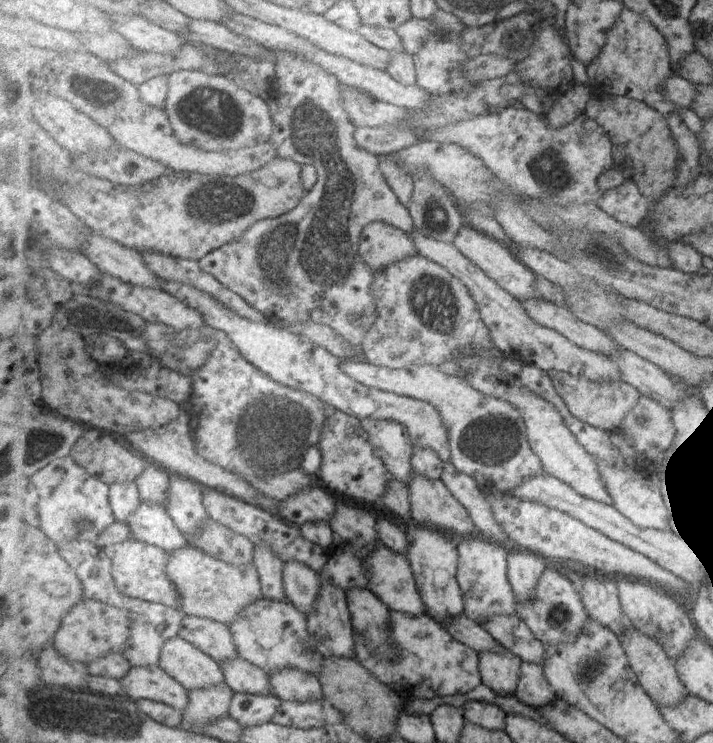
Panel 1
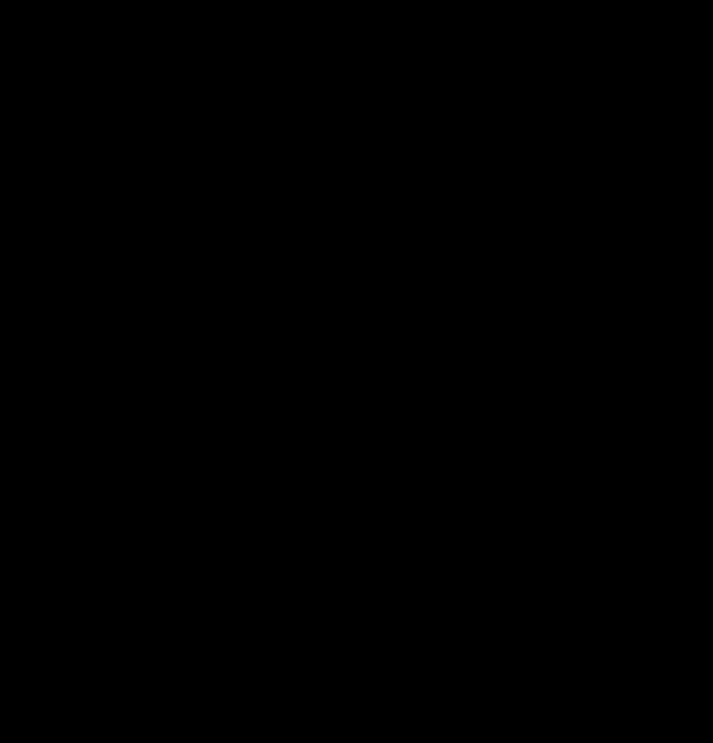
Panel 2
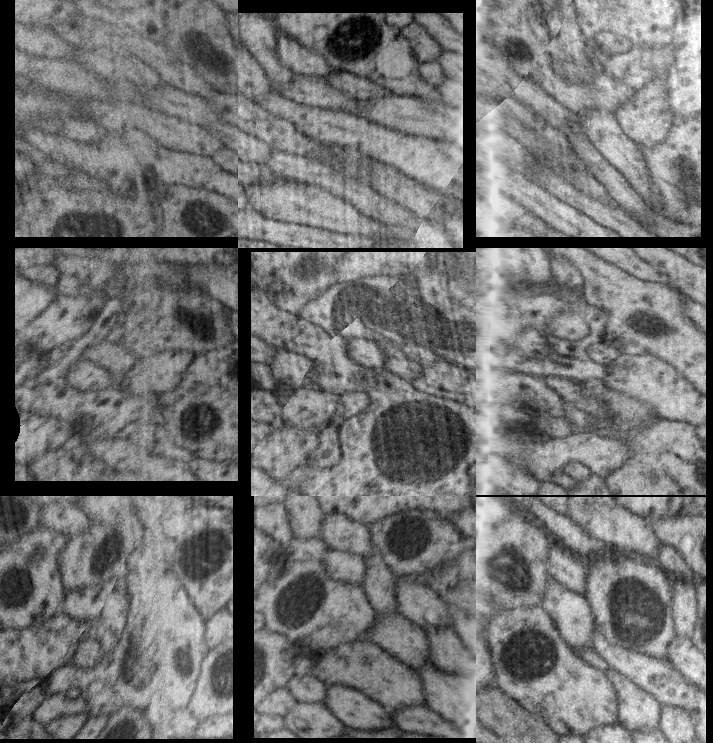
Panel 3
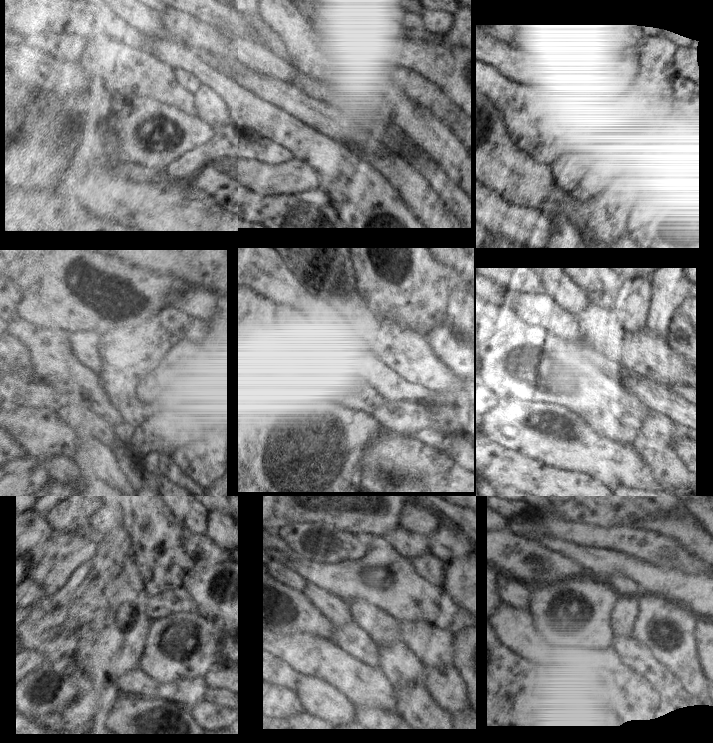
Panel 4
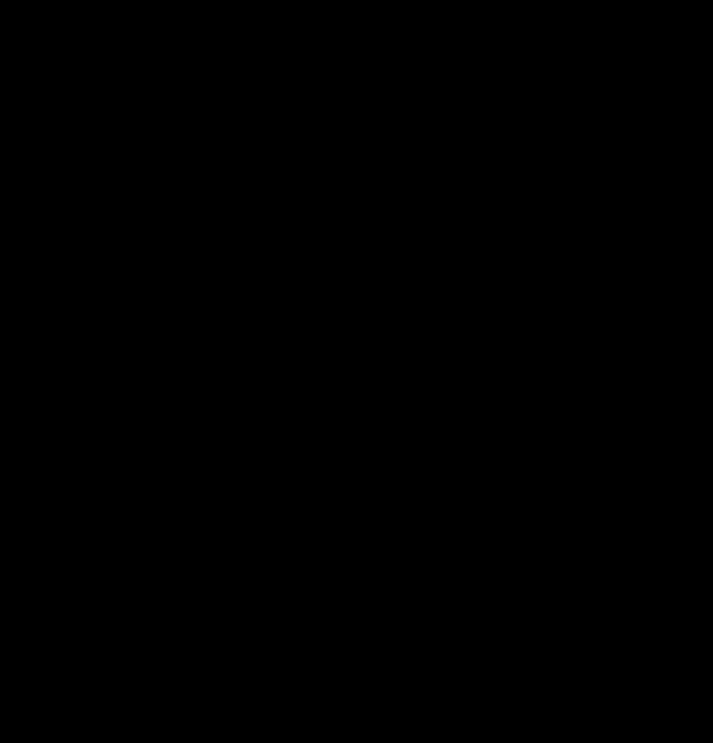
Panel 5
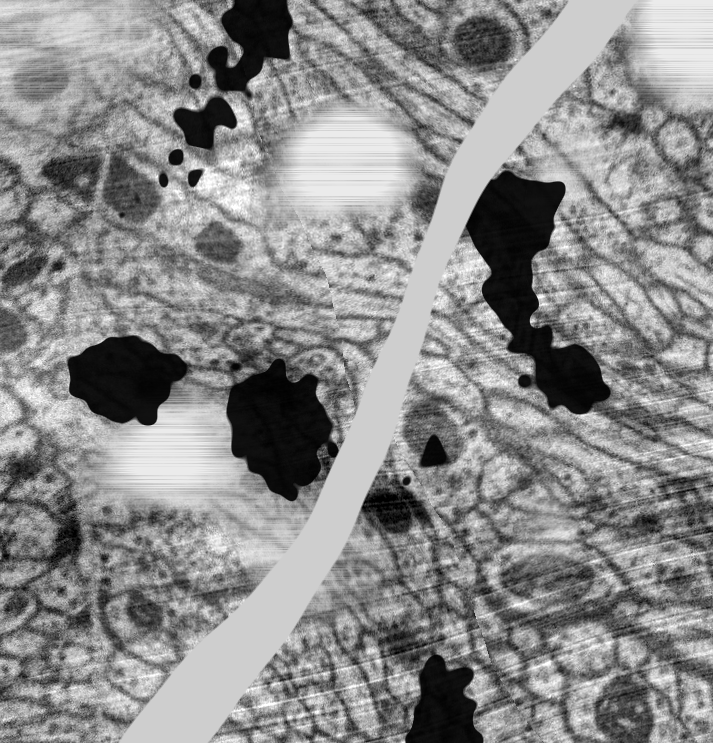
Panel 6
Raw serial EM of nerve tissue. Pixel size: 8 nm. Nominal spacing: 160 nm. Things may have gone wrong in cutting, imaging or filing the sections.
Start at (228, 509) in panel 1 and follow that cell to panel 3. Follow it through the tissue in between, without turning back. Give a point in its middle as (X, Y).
(413, 546)

